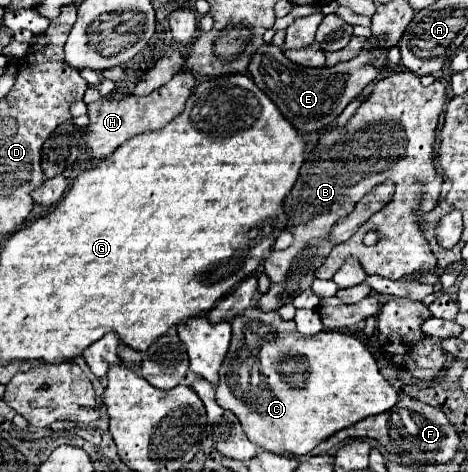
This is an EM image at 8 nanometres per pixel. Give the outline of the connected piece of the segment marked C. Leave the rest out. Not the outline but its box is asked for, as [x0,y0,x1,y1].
[216,314,398,456]

